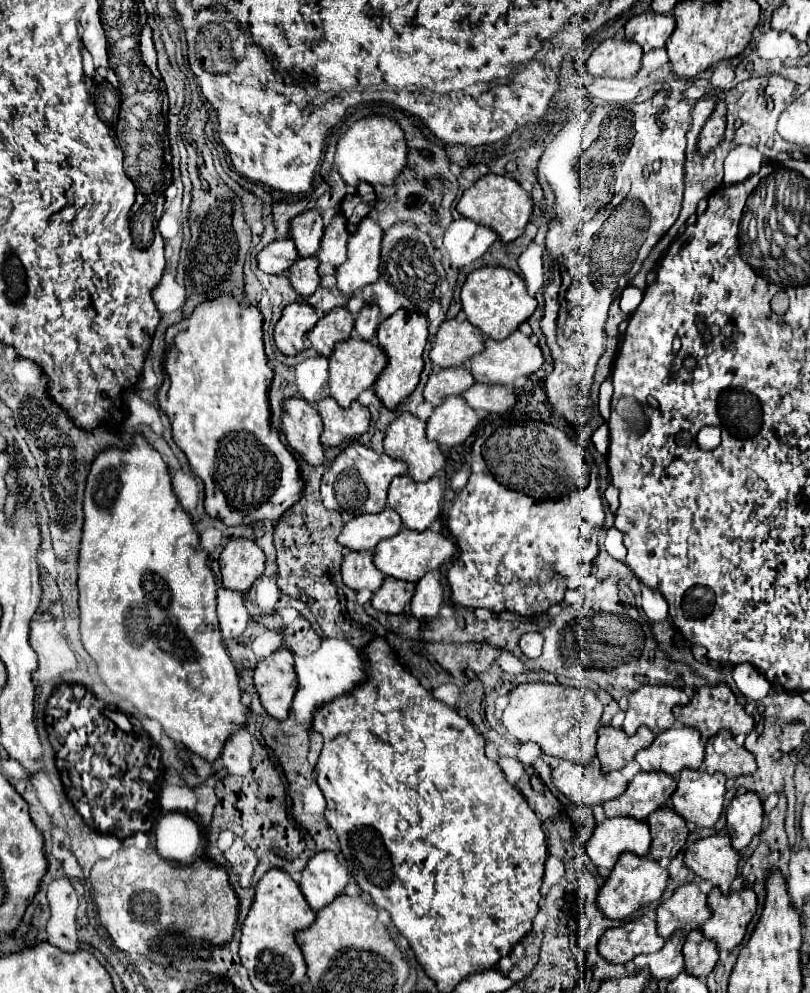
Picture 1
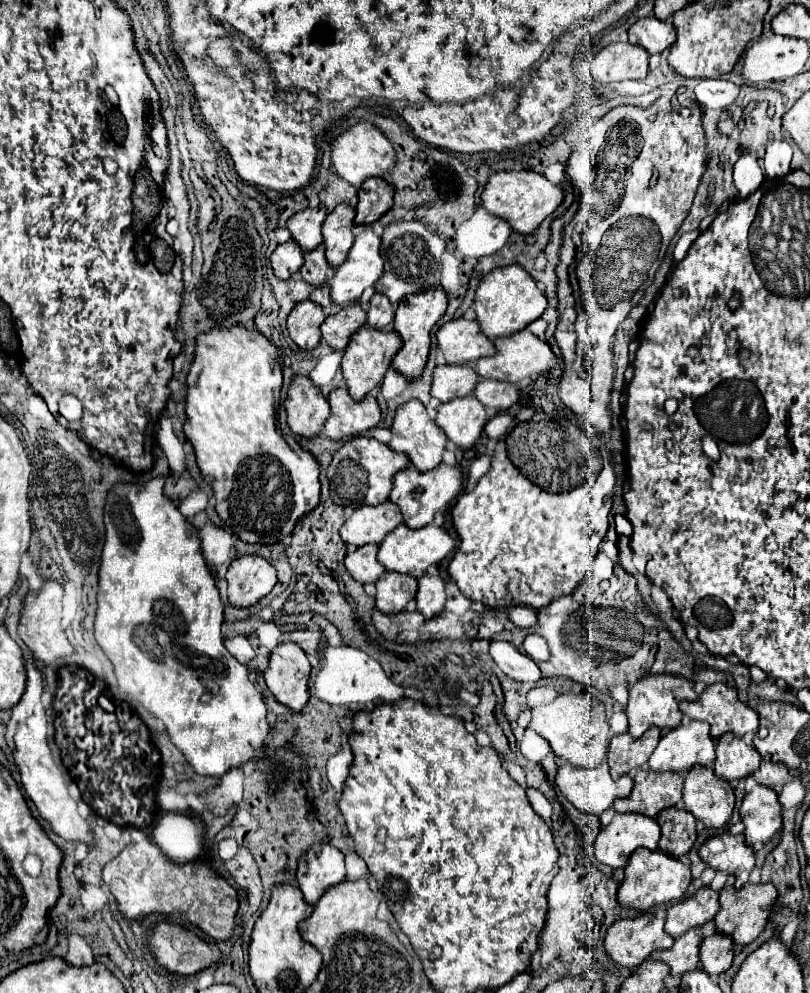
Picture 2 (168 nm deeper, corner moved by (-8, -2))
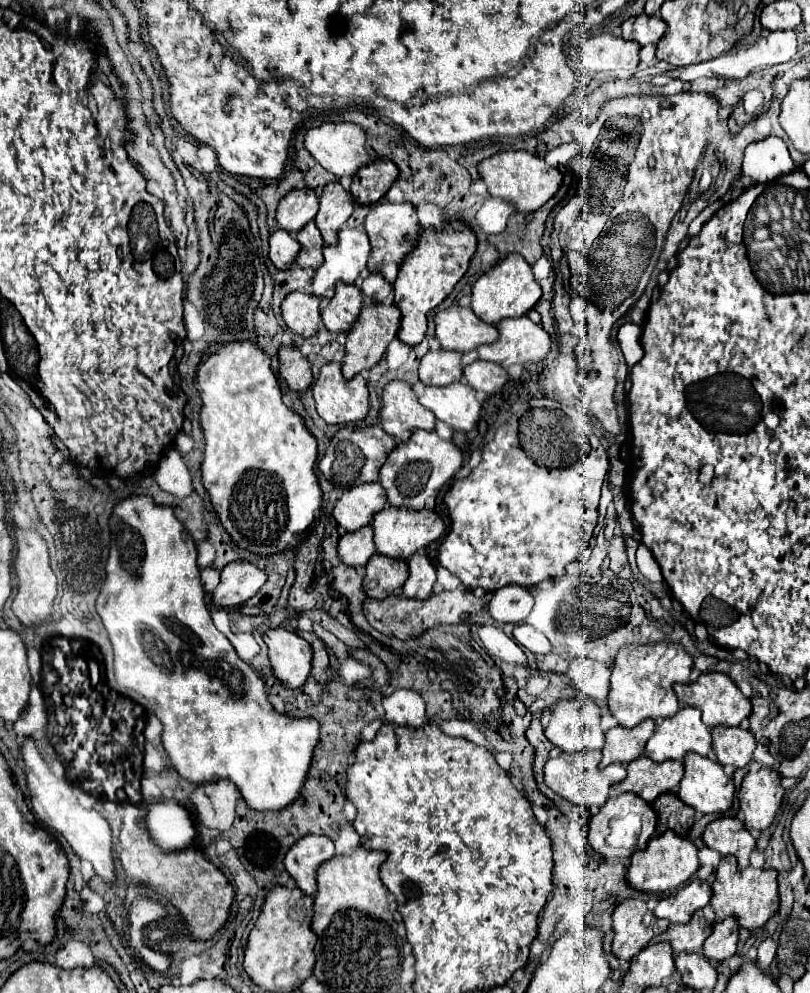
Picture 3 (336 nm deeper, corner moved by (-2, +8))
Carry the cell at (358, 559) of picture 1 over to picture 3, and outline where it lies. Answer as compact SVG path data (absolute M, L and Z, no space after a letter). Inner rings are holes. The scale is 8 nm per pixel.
M372 527L346 533L338 541L338 557L346 565L352 565L352 567L366 565L374 553L376 553L376 547L372 543Z

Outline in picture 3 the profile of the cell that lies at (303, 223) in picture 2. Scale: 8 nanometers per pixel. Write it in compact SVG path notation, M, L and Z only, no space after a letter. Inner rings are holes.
M296 189L288 193L276 211L276 221L282 229L290 233L298 233L308 221L314 219L318 211L318 197L312 189Z

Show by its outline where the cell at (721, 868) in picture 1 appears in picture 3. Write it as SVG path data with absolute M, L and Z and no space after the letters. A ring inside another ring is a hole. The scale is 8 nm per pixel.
M720 817L706 825L702 839L706 847L718 851L722 857L734 855L738 859L738 871L748 867L748 857L756 847L756 839L744 829L736 817Z

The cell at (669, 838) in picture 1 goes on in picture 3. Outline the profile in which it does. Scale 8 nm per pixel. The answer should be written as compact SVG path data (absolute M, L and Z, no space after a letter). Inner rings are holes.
M676 793L660 795L652 803L652 807L658 815L658 825L656 825L658 833L674 831L678 837L686 837L688 831L692 829L694 809L686 807L686 803L682 803Z

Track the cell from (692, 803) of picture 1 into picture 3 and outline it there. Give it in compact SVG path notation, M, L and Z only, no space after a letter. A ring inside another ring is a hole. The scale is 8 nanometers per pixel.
M688 753L684 757L684 777L680 781L678 797L690 805L692 809L700 813L726 813L732 807L734 801L734 783L729 776L724 773L723 766L708 757L702 757L698 753Z

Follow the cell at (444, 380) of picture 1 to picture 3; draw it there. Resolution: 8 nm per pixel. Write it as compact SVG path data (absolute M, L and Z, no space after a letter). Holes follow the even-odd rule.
M428 351L420 361L420 381L424 385L450 385L462 379L462 363L458 351Z

